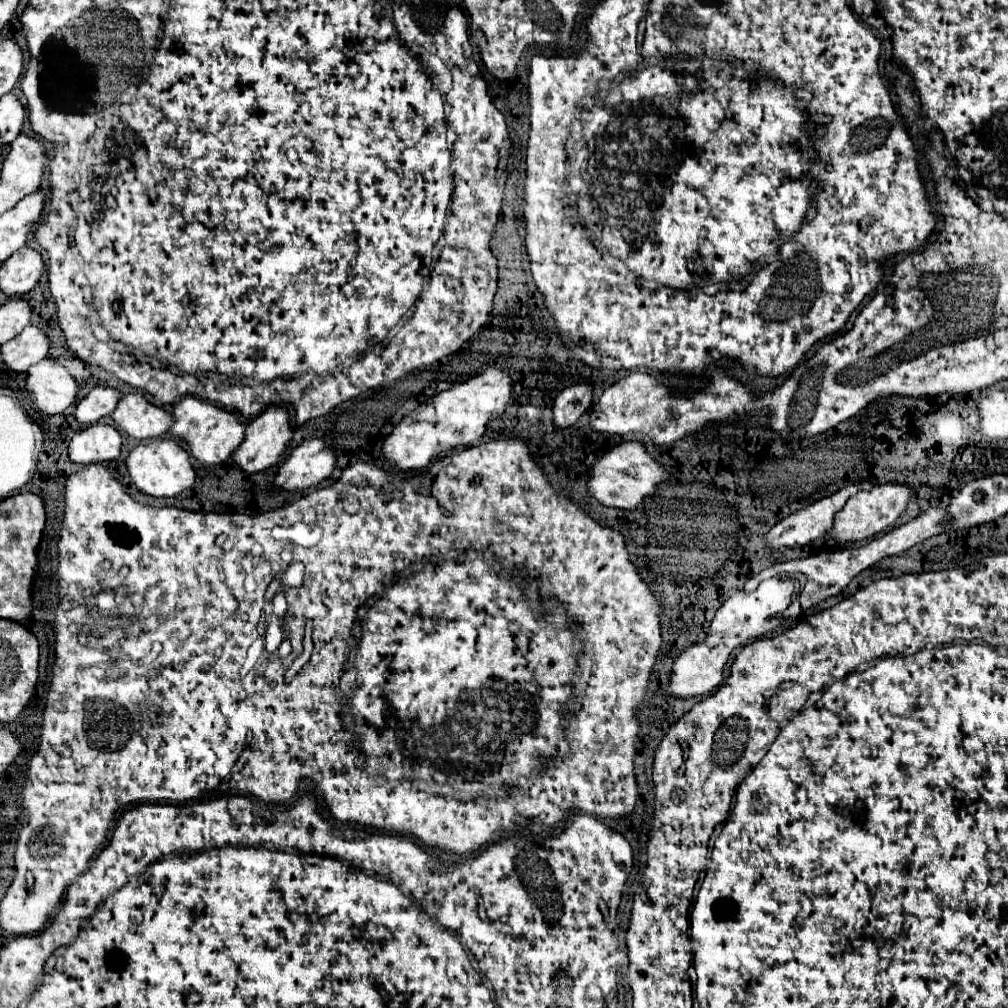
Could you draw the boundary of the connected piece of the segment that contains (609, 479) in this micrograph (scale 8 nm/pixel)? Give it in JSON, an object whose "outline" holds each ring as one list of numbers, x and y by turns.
{"outline":[[629,441,609,449,601,459,593,463,591,475,587,477,587,487,591,495,605,507,635,509,645,497,653,495,653,487,665,479,667,471,647,455,645,447,637,441]]}

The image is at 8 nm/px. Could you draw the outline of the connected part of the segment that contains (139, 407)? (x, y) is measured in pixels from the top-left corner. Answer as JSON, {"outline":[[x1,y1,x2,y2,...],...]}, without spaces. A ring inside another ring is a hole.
{"outline":[[141,393,123,395,111,413,115,425,133,439,153,439,167,433,171,413,151,405]]}

